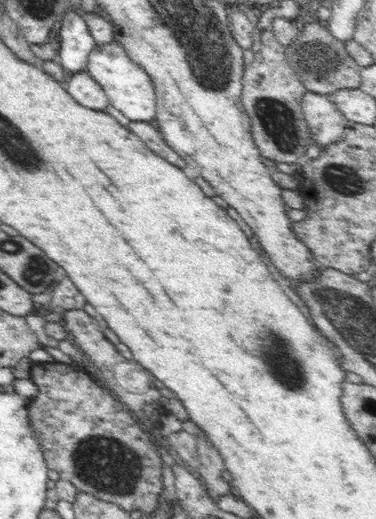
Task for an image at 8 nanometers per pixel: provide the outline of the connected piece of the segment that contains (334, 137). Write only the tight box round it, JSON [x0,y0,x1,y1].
[301,93,347,148]

